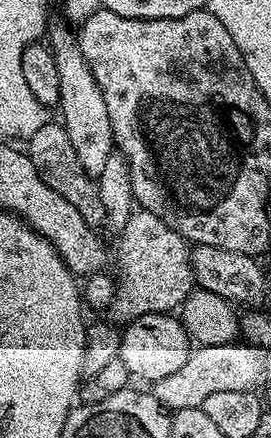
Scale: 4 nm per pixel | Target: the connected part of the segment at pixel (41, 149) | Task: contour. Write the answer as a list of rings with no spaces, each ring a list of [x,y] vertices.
[[[49,120],[41,128],[37,128],[37,132],[26,139],[25,152],[33,160],[33,168],[37,168],[41,180],[45,180],[45,184],[49,184],[49,188],[53,188],[53,192],[58,192],[64,200],[69,200],[69,204],[73,204],[73,208],[81,212],[85,224],[98,227],[104,221],[99,183],[89,177],[85,168],[81,168],[81,160],[77,160],[77,148],[73,148],[69,132],[65,132],[62,124]]]

